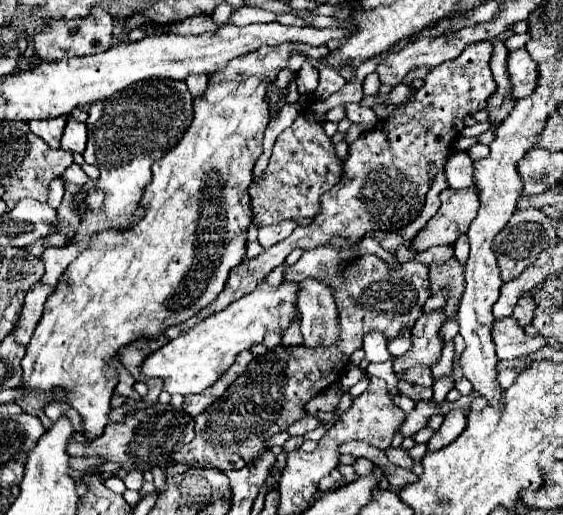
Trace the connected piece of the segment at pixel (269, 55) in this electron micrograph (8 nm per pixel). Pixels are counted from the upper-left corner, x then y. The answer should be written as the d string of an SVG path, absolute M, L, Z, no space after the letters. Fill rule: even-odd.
M300 43L260 47L232 59L222 71L208 77L206 91L194 99L194 123L190 123L190 131L182 135L178 147L172 147L162 159L152 163L154 177L142 199L146 205L144 219L130 229L122 229L122 233L110 229L94 235L88 247L66 269L54 293L46 299L44 315L22 359L22 381L18 389L24 393L16 397L16 403L24 413L36 417L48 403L56 401L54 395L62 389L68 403L82 417L84 437L96 439L108 423L110 397L118 383L116 371L108 365L108 359L138 337L158 337L170 325L194 317L222 293L230 269L246 257L250 197L246 185L242 185L242 165L254 165L262 153L262 137L270 121L268 85L276 81L282 69L288 69L292 51L306 53Z

